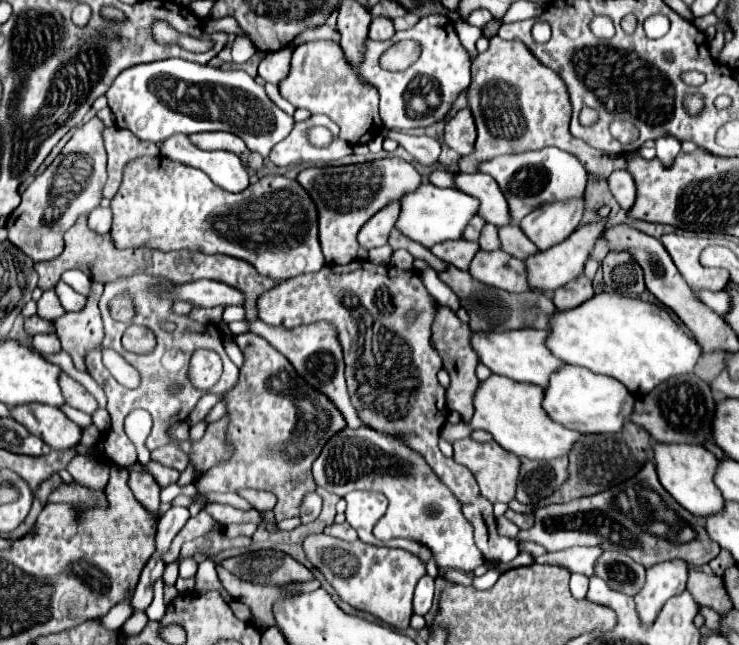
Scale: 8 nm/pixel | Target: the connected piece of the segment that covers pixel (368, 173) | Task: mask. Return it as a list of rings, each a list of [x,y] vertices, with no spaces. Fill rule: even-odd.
[[[384,158],[352,166],[324,166],[302,170],[296,178],[320,210],[320,246],[328,264],[348,264],[358,258],[356,236],[360,228],[390,202],[400,202],[420,186],[418,170],[402,158]]]

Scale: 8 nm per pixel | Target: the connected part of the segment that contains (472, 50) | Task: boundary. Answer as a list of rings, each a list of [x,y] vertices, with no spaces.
[[[456,20],[454,26],[456,26],[456,34],[458,34],[462,46],[466,48],[466,52],[468,52],[468,56],[470,56],[470,62],[474,62],[474,58],[478,56],[476,40],[482,36],[482,30],[470,26],[466,20]]]

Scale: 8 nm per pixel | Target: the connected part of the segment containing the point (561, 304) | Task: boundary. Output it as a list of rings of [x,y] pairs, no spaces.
[[[582,274],[580,278],[572,280],[572,284],[566,284],[564,288],[558,288],[552,296],[552,302],[554,302],[556,310],[566,312],[566,310],[578,308],[582,302],[590,300],[592,296],[594,296],[592,282]]]

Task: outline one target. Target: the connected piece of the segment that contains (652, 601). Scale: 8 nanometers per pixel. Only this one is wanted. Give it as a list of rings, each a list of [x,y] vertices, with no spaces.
[[[668,560],[668,564],[656,564],[646,570],[646,582],[642,590],[634,596],[638,618],[644,626],[650,626],[652,620],[660,614],[664,602],[676,592],[686,588],[688,566],[682,560]]]

